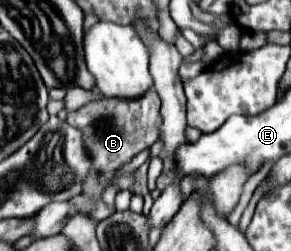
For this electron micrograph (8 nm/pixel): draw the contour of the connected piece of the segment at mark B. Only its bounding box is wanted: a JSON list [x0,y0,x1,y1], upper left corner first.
[68,91,160,221]

